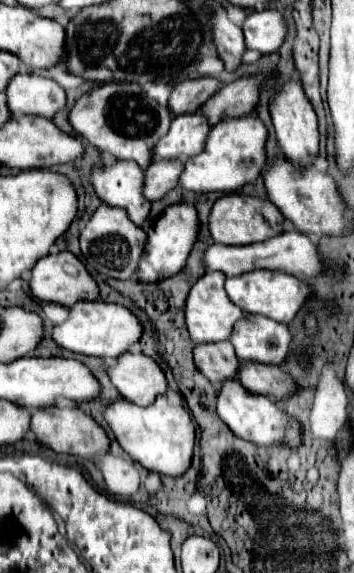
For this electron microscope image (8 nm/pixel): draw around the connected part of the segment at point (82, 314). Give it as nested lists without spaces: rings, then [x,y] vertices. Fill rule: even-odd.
[[[80,300],[68,308],[68,318],[54,326],[52,340],[70,352],[96,356],[104,360],[116,360],[116,356],[128,352],[128,348],[140,340],[140,334],[142,326],[138,318],[124,306],[100,300]]]

